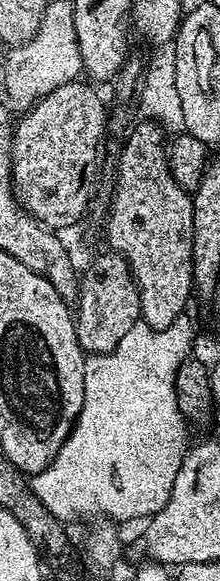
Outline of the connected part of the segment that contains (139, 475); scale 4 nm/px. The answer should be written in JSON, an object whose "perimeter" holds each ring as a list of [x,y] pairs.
{"perimeter":[[[185,316],[177,318],[175,324],[171,324],[162,330],[152,330],[149,326],[139,324],[135,328],[131,328],[131,332],[127,332],[127,336],[123,336],[123,340],[119,340],[119,344],[110,354],[94,354],[86,357],[85,399],[83,400],[83,408],[77,417],[77,422],[67,436],[63,448],[59,448],[53,463],[43,472],[32,475],[31,478],[33,495],[40,500],[47,512],[51,512],[51,516],[60,518],[66,524],[72,523],[72,518],[112,520],[114,523],[122,524],[121,522],[133,522],[136,518],[148,520],[154,514],[158,514],[163,508],[163,504],[167,504],[169,493],[175,484],[175,476],[179,472],[179,468],[183,464],[187,453],[187,445],[185,446],[185,427],[187,427],[187,422],[177,407],[175,388],[176,374],[179,372],[180,366],[190,357],[191,352],[189,352],[189,349],[193,346],[193,326],[187,319],[188,317]]]}

